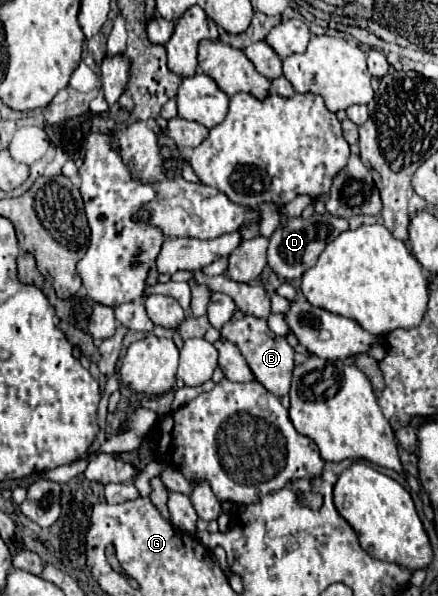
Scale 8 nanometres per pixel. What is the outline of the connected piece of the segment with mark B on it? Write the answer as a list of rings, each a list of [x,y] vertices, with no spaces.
[[[244,317],[244,319],[232,319],[228,321],[222,329],[220,335],[228,341],[232,341],[240,353],[244,355],[248,367],[252,369],[254,377],[258,383],[262,383],[270,393],[284,397],[288,395],[290,389],[290,379],[292,379],[292,369],[294,369],[294,349],[288,345],[288,341],[284,337],[276,337],[264,319],[256,319],[256,317]]]

